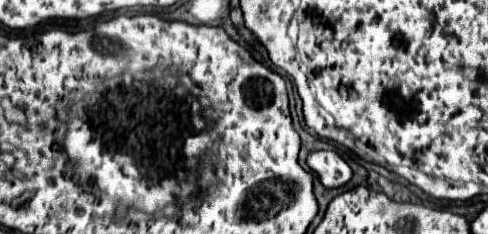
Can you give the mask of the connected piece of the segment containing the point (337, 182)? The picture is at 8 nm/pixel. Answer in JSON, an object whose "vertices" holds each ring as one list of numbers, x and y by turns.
{"vertices":[[318,150,308,156,308,166,318,174,326,188,340,188,352,178,352,168,342,156,328,150]]}

